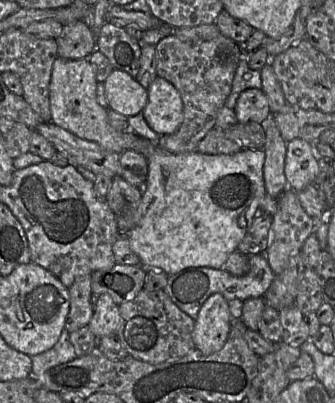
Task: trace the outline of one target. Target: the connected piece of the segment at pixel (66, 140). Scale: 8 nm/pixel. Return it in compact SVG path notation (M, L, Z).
M52 122L41 123L33 131L45 137L70 165L84 167L95 175L103 174L110 178L120 175L120 154L107 151Z

